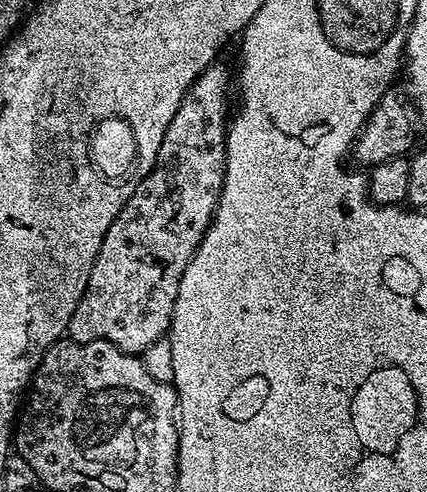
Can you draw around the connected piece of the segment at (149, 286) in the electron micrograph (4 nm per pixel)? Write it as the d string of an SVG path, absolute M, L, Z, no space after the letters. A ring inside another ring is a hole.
M217 60L207 66L196 77L192 87L186 92L186 96L178 104L178 112L174 112L174 120L170 120L170 128L166 128L166 136L162 136L162 148L158 148L158 156L152 171L145 176L134 188L130 200L114 216L114 224L106 228L106 236L102 240L102 248L98 248L98 256L94 260L94 268L90 268L90 280L86 284L86 292L82 292L82 300L78 300L78 308L74 308L74 316L70 316L67 337L73 342L92 342L95 338L106 340L114 344L119 350L137 356L143 355L154 340L165 337L172 326L172 313L174 312L174 300L178 300L178 284L182 284L182 276L198 248L198 244L204 239L204 233L208 231L208 225L212 223L212 217L216 214L216 207L220 204L220 193L224 183L224 160L226 158L226 140L228 139L228 123L230 121L230 106L228 110L228 70L223 66L223 61Z

